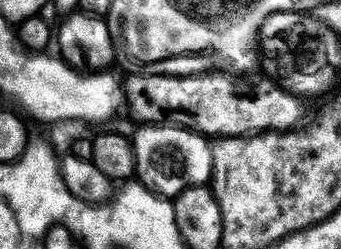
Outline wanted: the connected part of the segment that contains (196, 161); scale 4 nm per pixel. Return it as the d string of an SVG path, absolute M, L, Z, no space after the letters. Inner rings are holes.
M146 125L138 136L133 136L136 179L147 187L153 195L161 195L167 201L175 201L190 188L205 188L214 174L214 152L207 136L190 130L185 125Z

